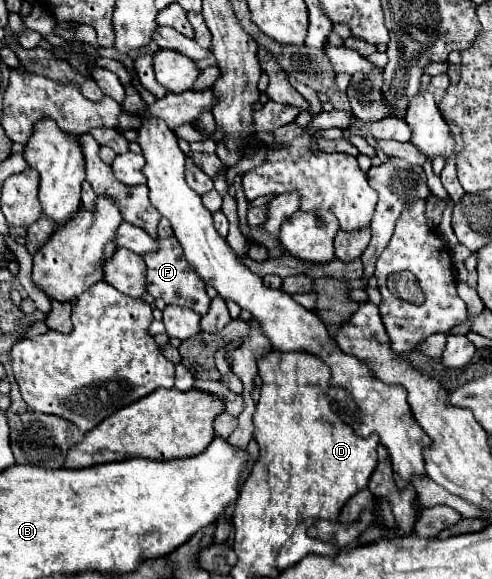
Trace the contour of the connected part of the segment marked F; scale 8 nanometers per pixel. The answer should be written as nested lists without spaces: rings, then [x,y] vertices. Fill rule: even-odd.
[[[159,238],[159,250],[153,254],[143,254],[147,272],[145,272],[145,286],[153,298],[163,298],[165,304],[185,306],[195,310],[197,314],[205,316],[211,304],[211,298],[205,292],[205,282],[191,270],[191,264],[183,258],[183,248],[175,238]]]

